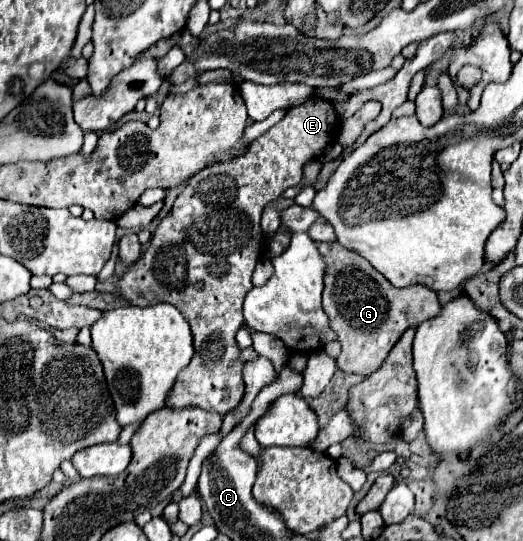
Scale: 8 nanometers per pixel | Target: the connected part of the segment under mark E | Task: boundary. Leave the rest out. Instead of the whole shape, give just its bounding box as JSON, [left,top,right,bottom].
[118,97,338,417]

